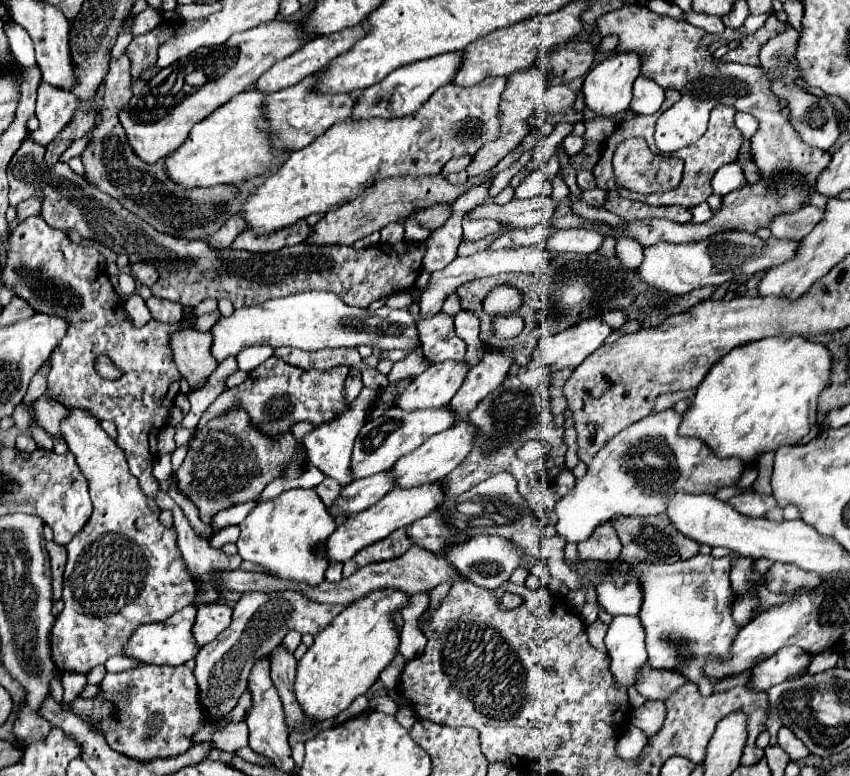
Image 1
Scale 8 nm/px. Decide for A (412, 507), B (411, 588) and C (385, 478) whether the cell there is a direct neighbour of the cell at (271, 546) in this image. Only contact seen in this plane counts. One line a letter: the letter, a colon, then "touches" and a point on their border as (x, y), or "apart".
A: touches (327, 540)
B: touches (310, 585)
C: touches (330, 514)

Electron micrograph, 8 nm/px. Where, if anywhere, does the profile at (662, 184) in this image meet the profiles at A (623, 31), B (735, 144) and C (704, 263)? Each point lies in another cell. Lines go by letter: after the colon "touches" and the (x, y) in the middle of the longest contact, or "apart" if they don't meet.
A: touches (666, 153)
B: touches (661, 191)
C: apart

